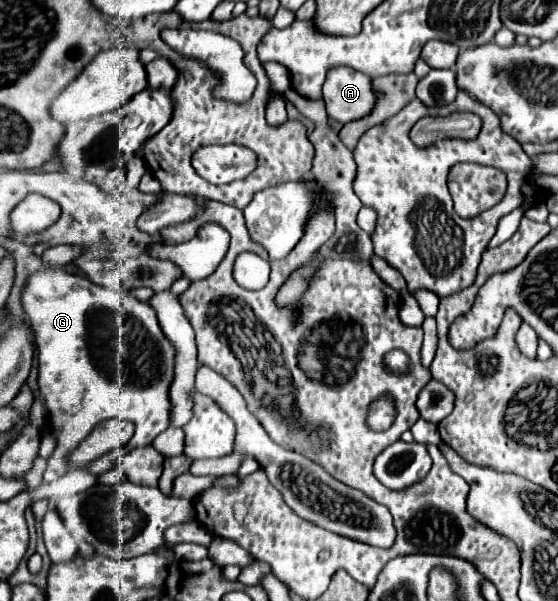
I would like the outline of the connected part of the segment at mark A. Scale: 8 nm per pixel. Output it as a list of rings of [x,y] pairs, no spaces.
[[[333,67],[323,85],[323,99],[327,115],[339,123],[365,117],[375,105],[375,91],[371,91],[371,77],[349,67]]]

